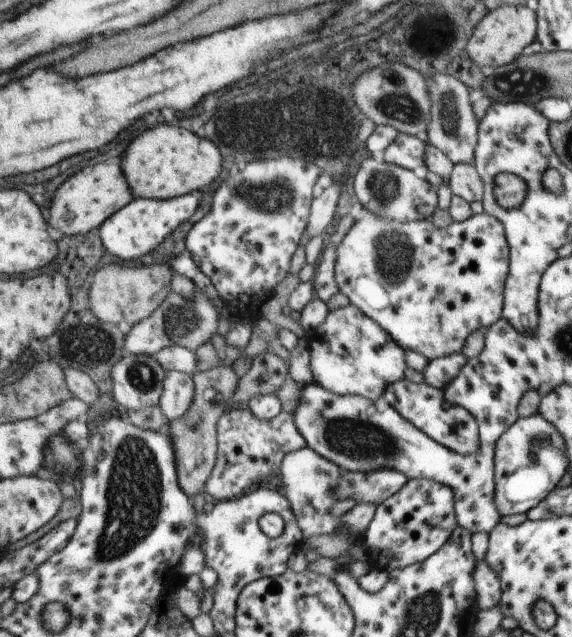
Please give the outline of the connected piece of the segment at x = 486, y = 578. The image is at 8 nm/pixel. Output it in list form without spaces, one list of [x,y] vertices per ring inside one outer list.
[[[486,561],[475,562],[471,580],[473,580],[475,604],[479,604],[480,610],[489,610],[489,608],[495,607],[502,594],[498,573],[493,572],[487,566]]]

